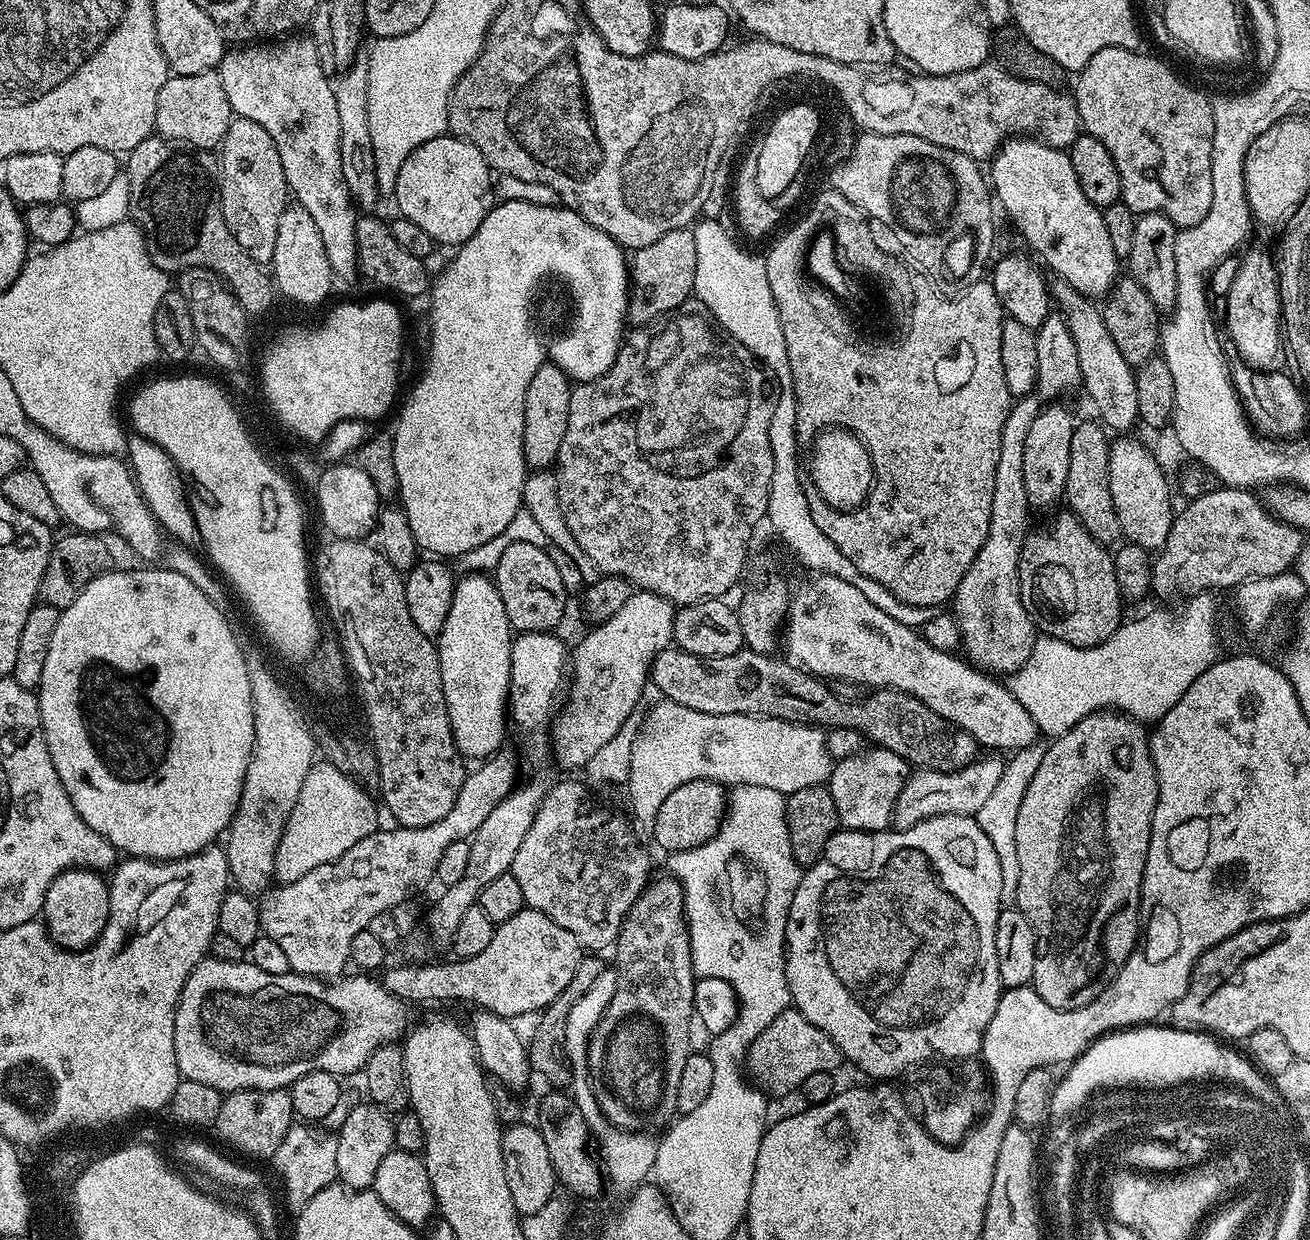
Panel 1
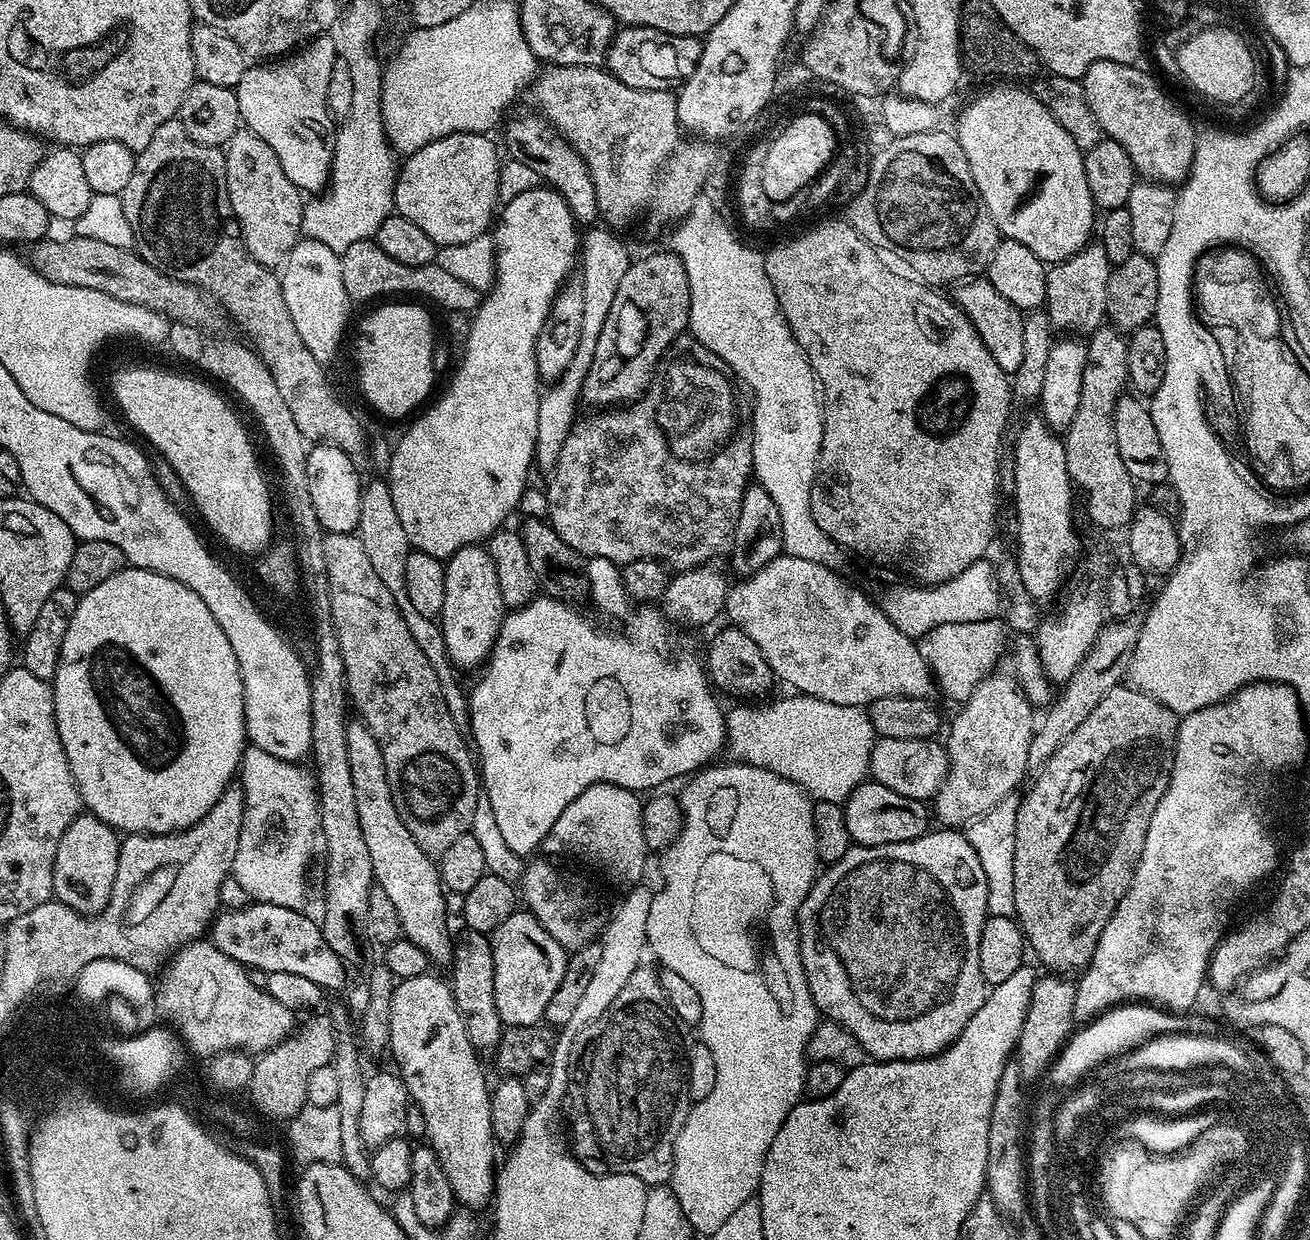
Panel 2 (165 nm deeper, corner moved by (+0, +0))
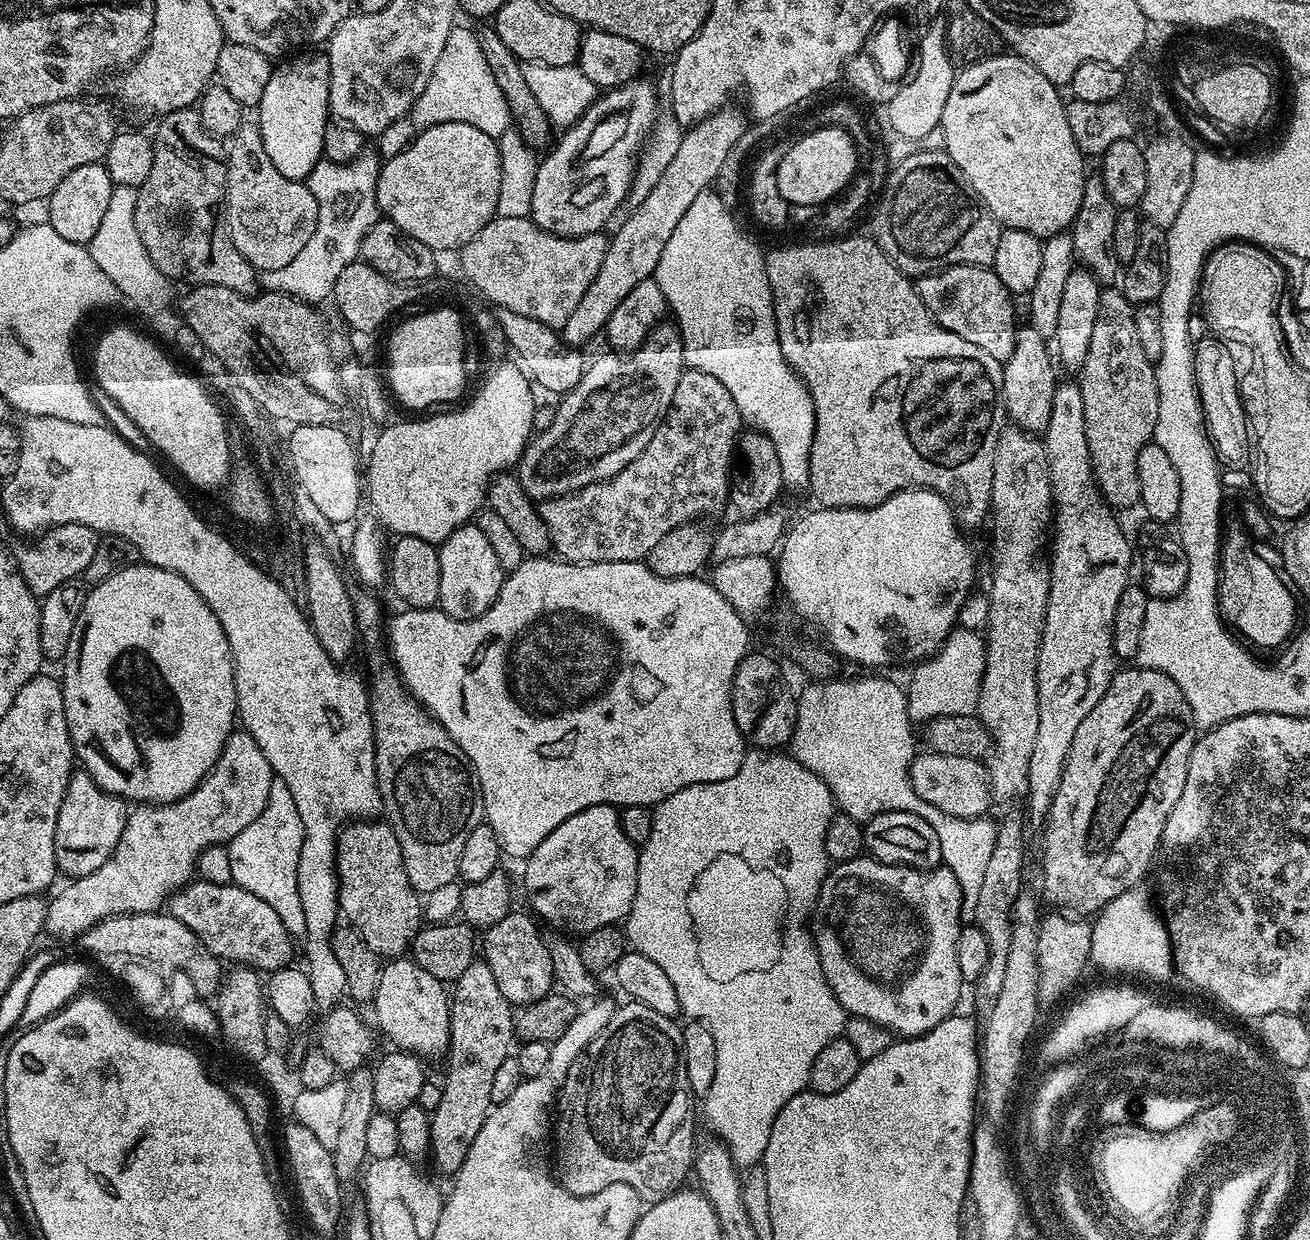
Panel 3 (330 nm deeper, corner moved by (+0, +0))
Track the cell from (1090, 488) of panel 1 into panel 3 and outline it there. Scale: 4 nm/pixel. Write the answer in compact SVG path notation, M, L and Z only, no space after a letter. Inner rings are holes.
M1116 286L1101 291L1098 318L1094 322L1094 335L1090 338L1090 354L1079 370L1078 383L1082 390L1082 411L1086 414L1086 446L1092 459L1092 475L1098 492L1112 508L1132 508L1140 504L1138 482L1138 454L1156 434L1158 422L1158 382L1153 361L1146 358L1138 342L1137 309Z

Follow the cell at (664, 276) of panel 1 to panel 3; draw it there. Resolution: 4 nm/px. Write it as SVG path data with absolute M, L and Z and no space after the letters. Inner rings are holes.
M660 322L649 331L644 337L643 342L639 346L628 350L607 350L596 361L589 363L584 370L584 377L578 382L578 386L574 386L566 393L563 393L563 404L556 408L556 413L552 416L552 421L548 424L548 429L544 433L533 435L529 440L527 448L524 450L524 455L521 456L518 465L518 479L522 490L526 490L526 494L531 500L543 502L552 500L555 496L565 496L568 492L577 492L579 488L585 488L591 484L599 484L601 480L609 480L614 474L618 474L630 462L634 462L634 458L638 458L638 454L642 454L642 450L650 442L653 431L657 424L661 423L663 417L668 415L668 407L674 398L674 390L678 390L678 382L680 376L685 372L686 365L684 363L684 340L680 337L679 327L675 323L669 322L664 324Z

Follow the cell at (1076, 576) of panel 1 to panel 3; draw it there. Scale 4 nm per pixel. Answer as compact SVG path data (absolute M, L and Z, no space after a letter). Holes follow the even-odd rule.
M1031 326L1017 327L1014 354L1010 354L1010 358L1003 361L1002 367L1002 407L1007 419L1015 427L1029 434L1044 433L1050 422L1050 410L1058 383L1057 369L1054 367L1054 356L1049 343Z

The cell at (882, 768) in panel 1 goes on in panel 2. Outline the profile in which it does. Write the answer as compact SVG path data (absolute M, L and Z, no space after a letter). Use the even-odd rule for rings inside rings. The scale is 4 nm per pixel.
M865 782L851 794L842 805L846 814L846 830L850 830L853 841L857 845L865 848L873 848L874 846L882 846L883 844L893 844L894 842L910 842L914 838L924 835L929 831L928 816L930 820L930 812L926 809L925 801L915 800L914 798L906 798L906 794L898 794L894 790L890 790L890 786L882 786L875 782Z

